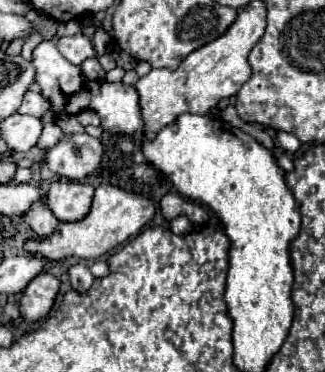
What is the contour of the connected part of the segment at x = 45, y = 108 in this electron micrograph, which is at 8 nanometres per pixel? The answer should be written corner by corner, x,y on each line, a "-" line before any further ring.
26,92
24,100
22,100
22,106
18,108
20,114
30,114
30,116
38,116
38,118
46,116
50,110
52,110
50,102
38,92

